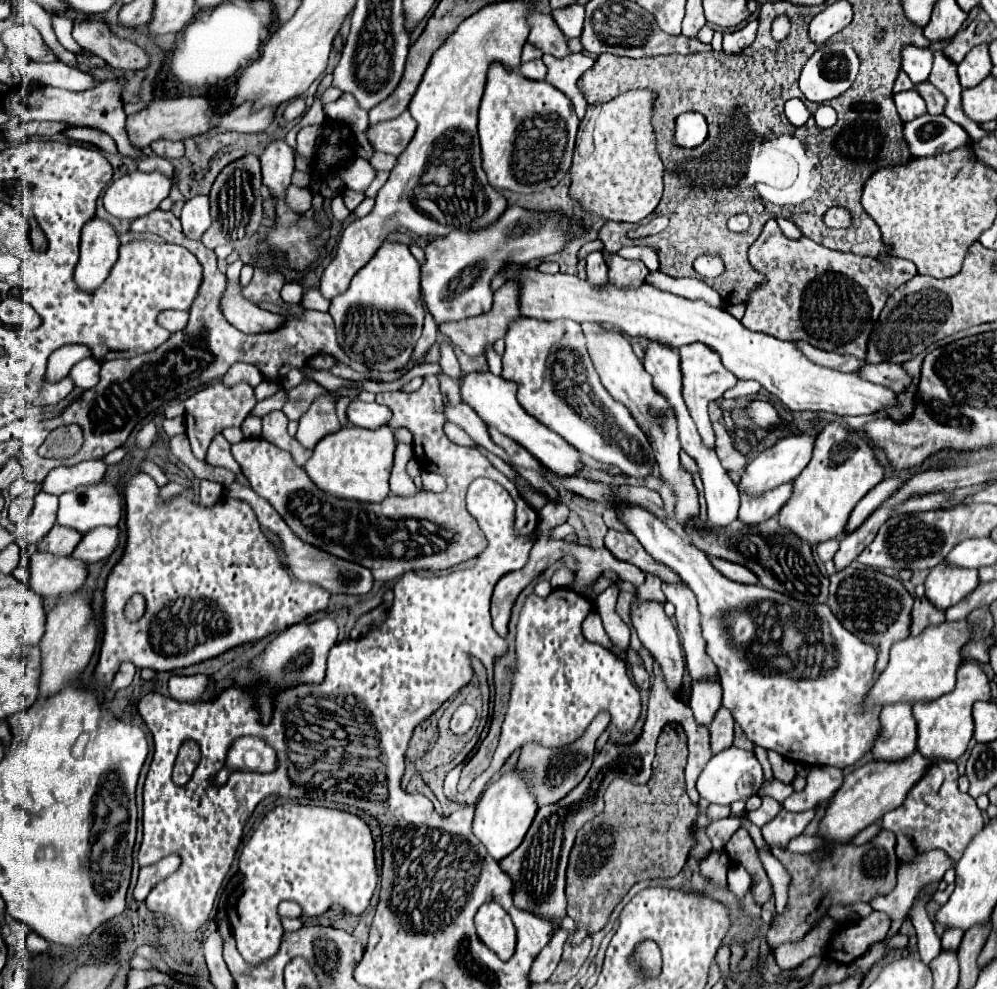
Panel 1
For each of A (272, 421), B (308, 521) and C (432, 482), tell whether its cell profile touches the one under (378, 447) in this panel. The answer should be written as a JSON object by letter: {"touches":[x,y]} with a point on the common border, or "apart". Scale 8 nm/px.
{"A":{"touches":[309,457]},"B":{"touches":[338,496]},"C":"apart"}

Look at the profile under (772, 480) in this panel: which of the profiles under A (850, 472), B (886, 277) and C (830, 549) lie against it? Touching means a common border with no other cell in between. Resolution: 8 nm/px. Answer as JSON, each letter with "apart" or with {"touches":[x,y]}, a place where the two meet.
{"A":{"touches":[809,461]},"B":"apart","C":"apart"}

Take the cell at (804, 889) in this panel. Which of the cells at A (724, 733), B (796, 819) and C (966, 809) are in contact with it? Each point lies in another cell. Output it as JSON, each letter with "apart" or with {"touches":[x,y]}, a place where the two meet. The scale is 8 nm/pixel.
{"A":"apart","B":{"touches":[778,846]},"C":{"touches":[895,843]}}

